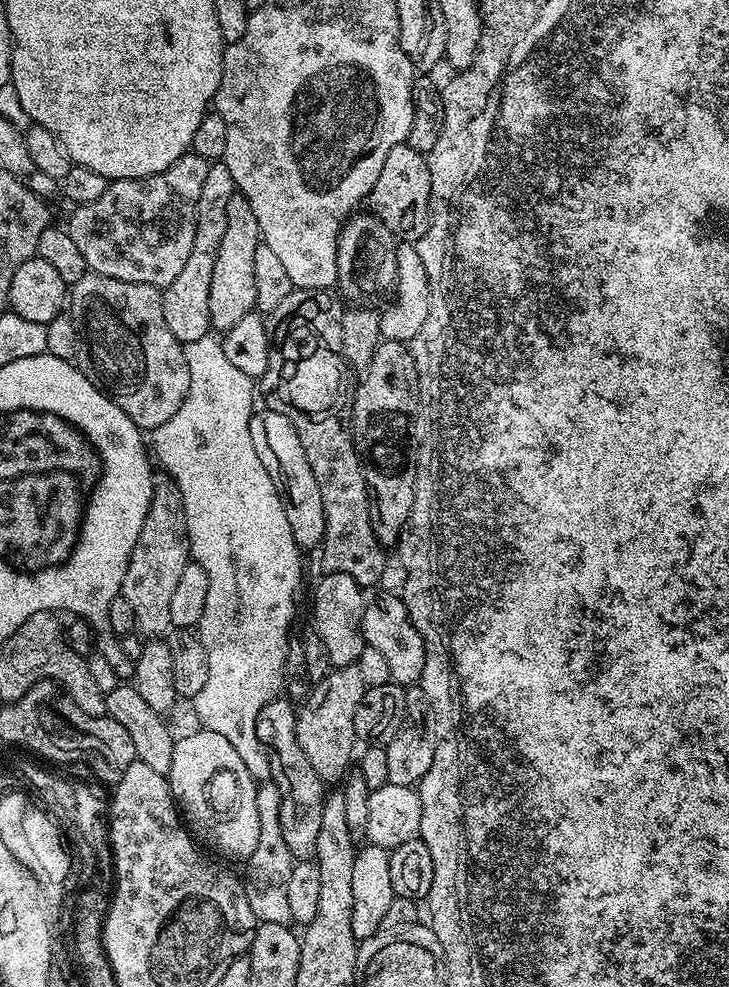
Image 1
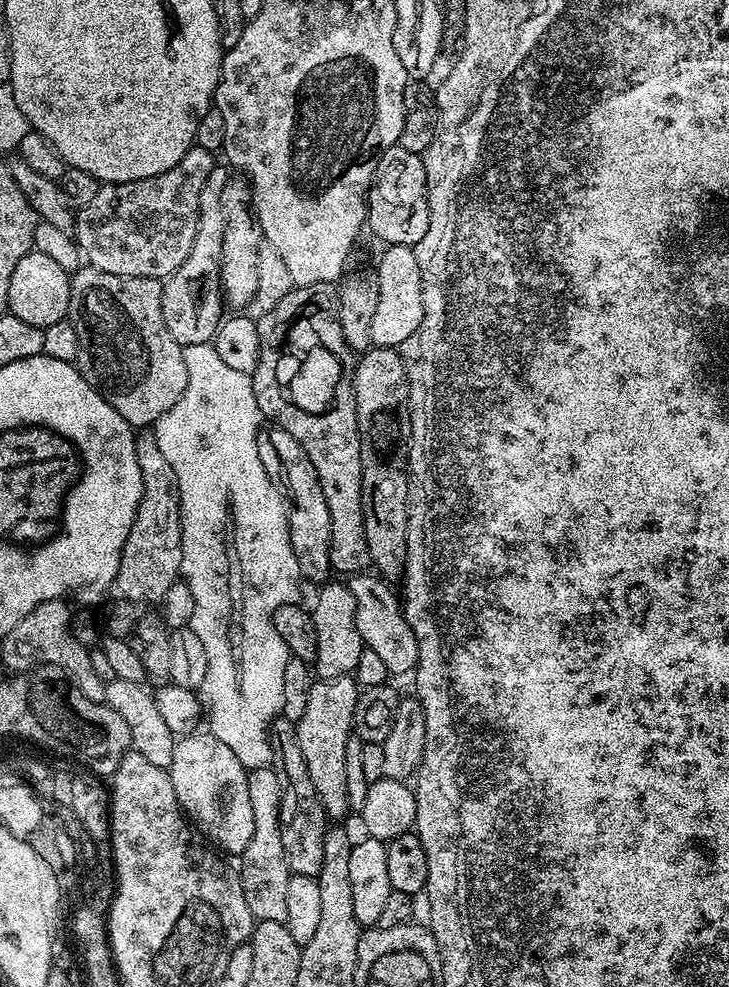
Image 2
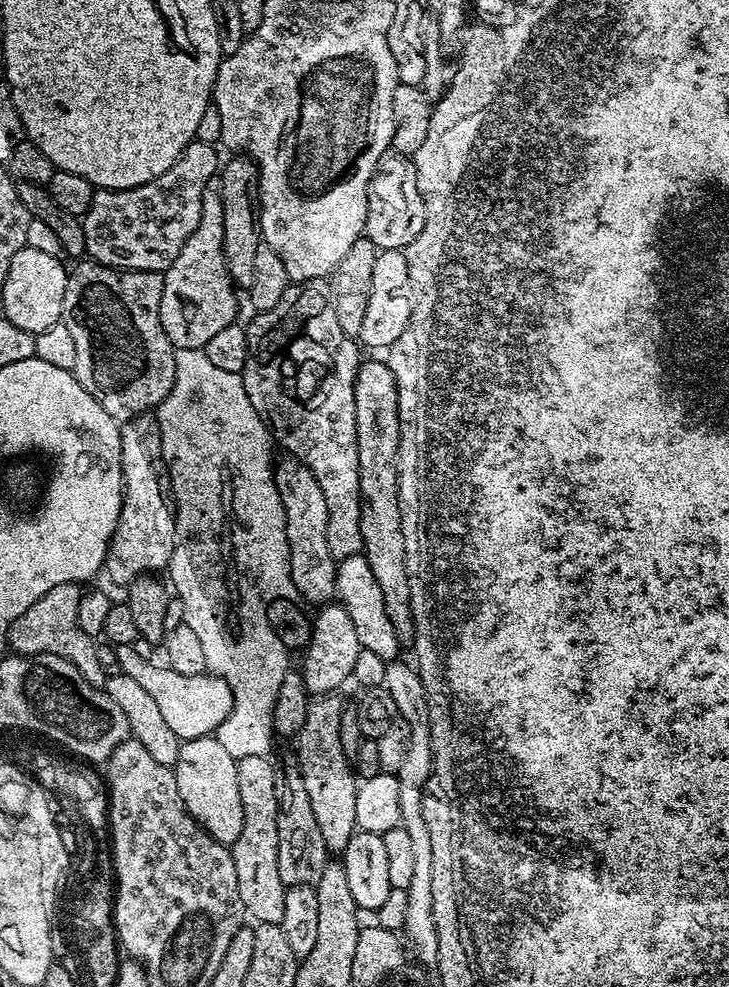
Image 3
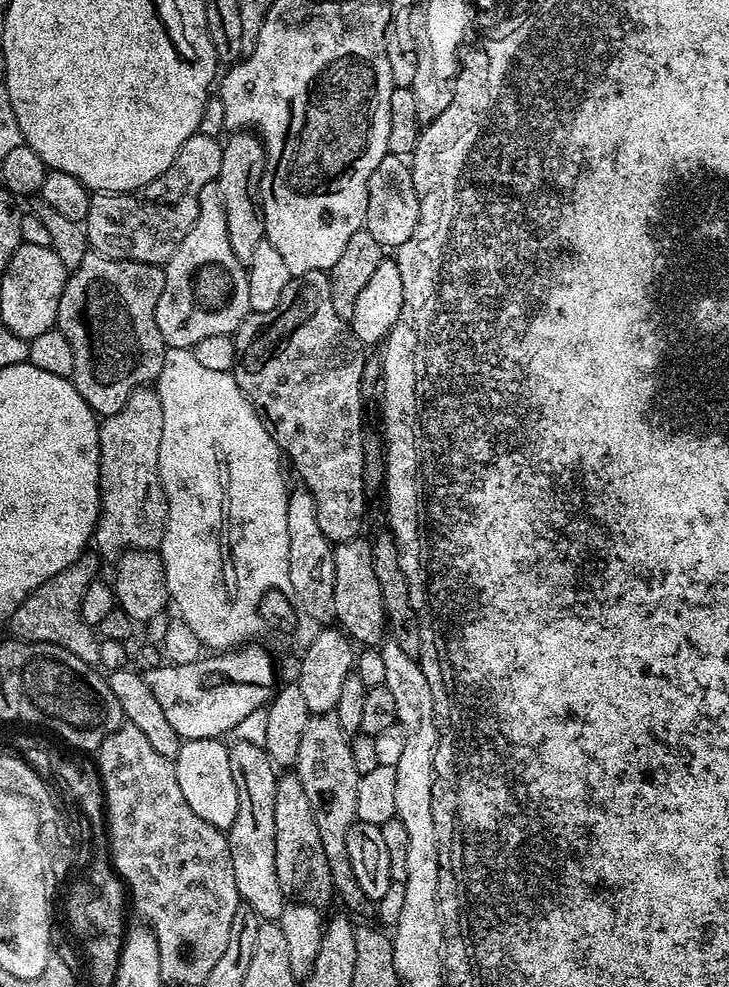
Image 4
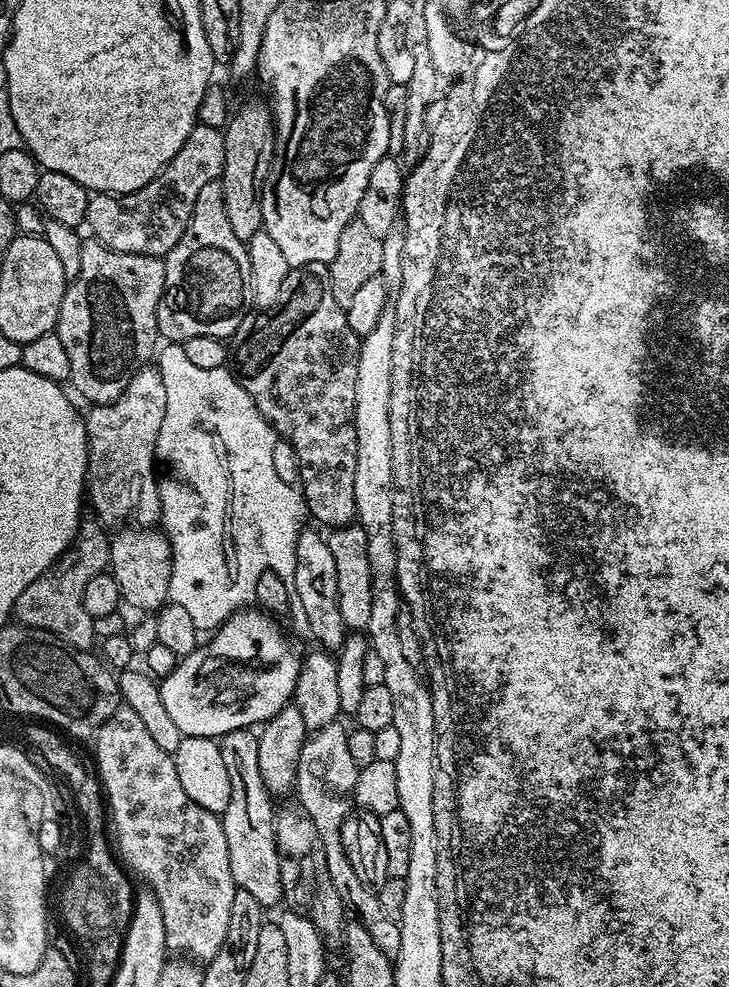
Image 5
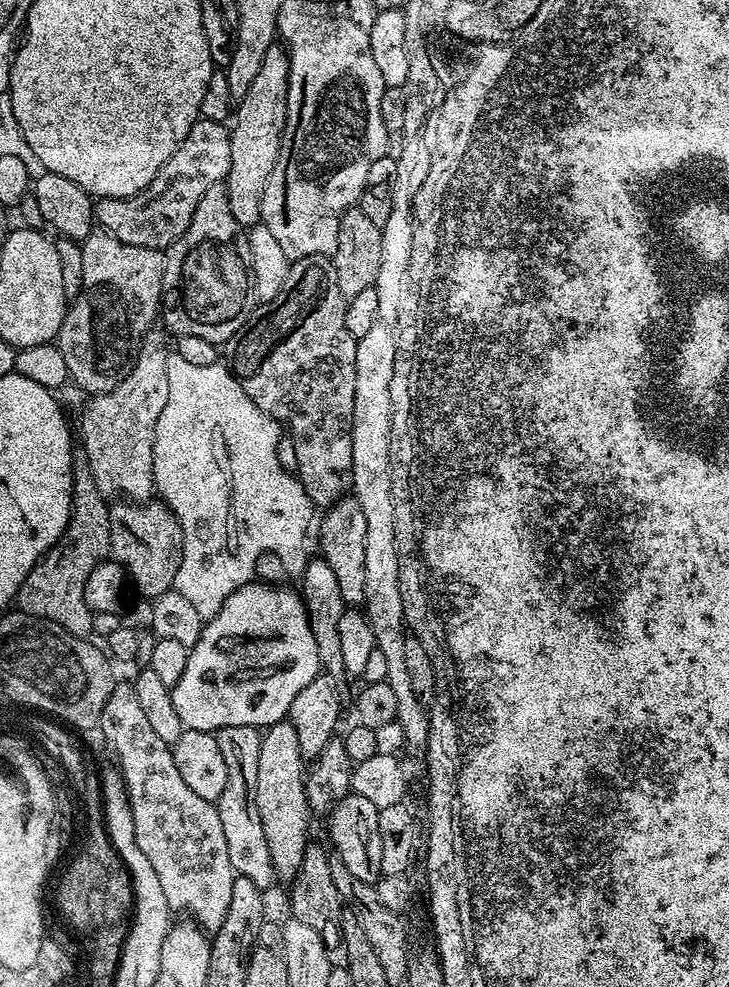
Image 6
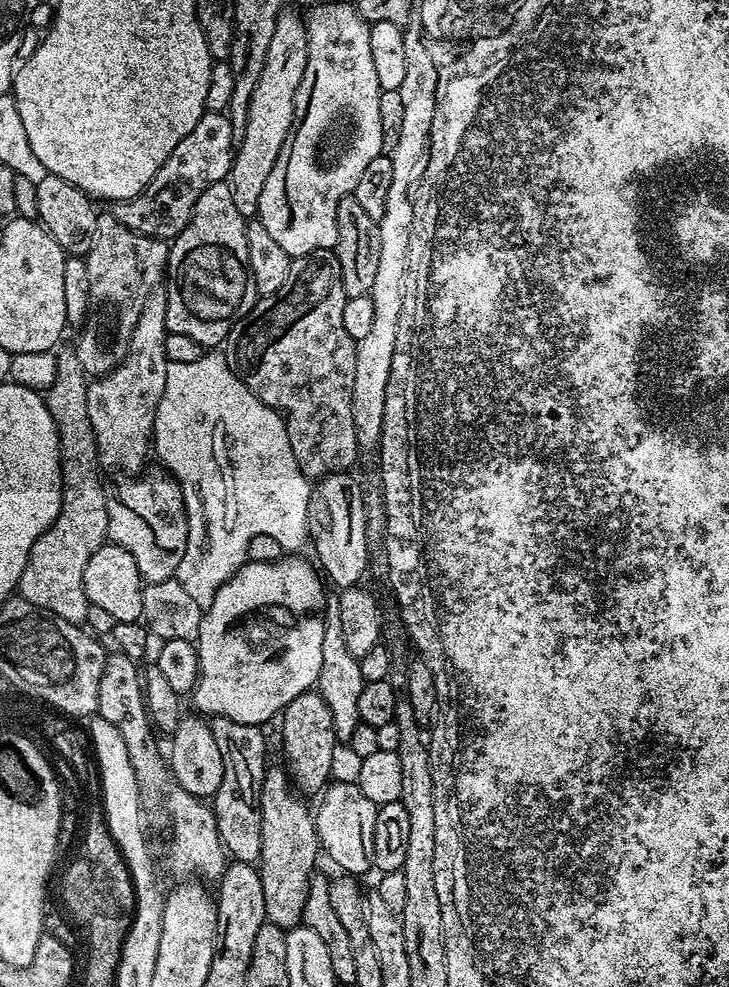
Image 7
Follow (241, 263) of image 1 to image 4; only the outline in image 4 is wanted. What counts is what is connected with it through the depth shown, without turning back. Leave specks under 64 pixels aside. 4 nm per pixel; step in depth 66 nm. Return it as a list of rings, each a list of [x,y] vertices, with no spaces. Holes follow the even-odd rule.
[[[247,131],[236,132],[232,137],[229,135],[223,141],[222,170],[218,170],[214,181],[222,194],[222,206],[226,210],[226,230],[230,234],[230,247],[245,265],[248,265],[251,256],[254,255],[254,249],[258,247],[258,242],[262,242],[266,238],[264,234],[264,208],[260,204],[260,183],[264,177],[266,150],[264,149],[264,141],[260,139],[259,135],[255,131]]]

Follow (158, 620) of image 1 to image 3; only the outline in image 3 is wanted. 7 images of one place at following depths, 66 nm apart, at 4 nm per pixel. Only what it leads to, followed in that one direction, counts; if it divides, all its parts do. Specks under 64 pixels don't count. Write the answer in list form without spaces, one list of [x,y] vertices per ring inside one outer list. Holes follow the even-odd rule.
[[[145,414],[142,416],[136,416],[133,420],[127,421],[120,429],[120,461],[122,462],[122,470],[124,471],[124,501],[122,502],[122,510],[120,511],[120,517],[118,518],[118,526],[116,527],[115,534],[112,535],[112,541],[108,547],[108,557],[104,560],[103,571],[108,572],[108,576],[116,584],[121,586],[127,586],[132,583],[133,580],[137,580],[139,576],[145,574],[156,574],[160,571],[167,569],[170,558],[172,557],[172,551],[176,545],[176,499],[172,497],[172,479],[168,476],[168,467],[164,461],[164,455],[162,454],[162,438],[160,437],[160,427],[156,421],[155,415]]]

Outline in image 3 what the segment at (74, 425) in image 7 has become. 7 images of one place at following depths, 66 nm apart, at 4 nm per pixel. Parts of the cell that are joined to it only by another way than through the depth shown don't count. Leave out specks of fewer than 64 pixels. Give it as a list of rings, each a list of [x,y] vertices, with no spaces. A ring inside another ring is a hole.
[[[63,584],[54,586],[54,590],[46,590],[26,614],[14,621],[8,631],[7,647],[13,653],[22,656],[33,656],[34,654],[58,654],[66,658],[90,682],[95,688],[103,688],[109,676],[102,670],[98,662],[97,641],[82,626],[78,626],[78,602],[82,595],[82,588],[79,584]]]

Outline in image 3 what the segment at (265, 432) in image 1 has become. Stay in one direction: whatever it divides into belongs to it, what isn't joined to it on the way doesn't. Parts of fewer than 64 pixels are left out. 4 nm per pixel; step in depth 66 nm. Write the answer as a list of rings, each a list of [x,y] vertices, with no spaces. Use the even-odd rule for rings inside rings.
[[[289,454],[281,455],[281,457],[281,460],[279,457],[275,461],[274,475],[276,489],[286,518],[290,574],[294,578],[296,596],[305,605],[323,606],[336,595],[336,565],[338,563],[330,554],[330,546],[326,546],[328,526],[326,498],[322,494],[322,486],[318,486],[318,478],[314,478],[311,470],[298,457]]]

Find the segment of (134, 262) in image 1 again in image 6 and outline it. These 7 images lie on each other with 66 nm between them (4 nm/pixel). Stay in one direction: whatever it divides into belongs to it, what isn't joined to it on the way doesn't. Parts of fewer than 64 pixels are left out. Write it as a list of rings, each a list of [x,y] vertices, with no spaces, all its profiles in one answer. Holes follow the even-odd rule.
[[[203,118],[196,120],[194,126],[190,126],[190,134],[182,138],[178,150],[166,158],[166,166],[154,174],[154,182],[146,186],[138,194],[128,198],[100,198],[94,204],[94,220],[101,228],[105,228],[118,242],[130,242],[130,246],[150,246],[166,250],[170,245],[182,238],[186,226],[190,226],[190,218],[194,218],[194,210],[198,202],[202,202],[202,194],[210,190],[210,186],[223,184],[228,179],[230,170],[230,142],[232,133],[227,123],[219,124]]]

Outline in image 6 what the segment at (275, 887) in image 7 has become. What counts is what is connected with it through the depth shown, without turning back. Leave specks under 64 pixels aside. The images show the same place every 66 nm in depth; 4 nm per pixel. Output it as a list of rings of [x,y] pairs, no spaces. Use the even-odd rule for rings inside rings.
[[[283,719],[263,729],[258,750],[258,778],[254,781],[254,802],[258,802],[258,814],[262,818],[262,830],[266,830],[266,846],[270,846],[270,862],[274,862],[276,880],[291,882],[296,877],[298,866],[306,854],[310,837],[308,837],[308,795],[306,794],[306,761],[298,750],[298,730],[288,719]]]

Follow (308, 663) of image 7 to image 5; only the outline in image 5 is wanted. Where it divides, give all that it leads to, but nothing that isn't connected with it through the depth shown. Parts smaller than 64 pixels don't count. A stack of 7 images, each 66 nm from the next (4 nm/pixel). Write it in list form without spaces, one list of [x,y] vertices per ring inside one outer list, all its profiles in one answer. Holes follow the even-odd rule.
[[[256,606],[233,612],[229,620],[211,633],[209,644],[201,643],[177,663],[169,676],[159,681],[162,702],[170,719],[178,725],[181,737],[219,738],[239,728],[262,726],[295,697],[302,656],[296,653],[295,646],[288,641],[287,634],[276,620],[279,619],[275,615]]]

